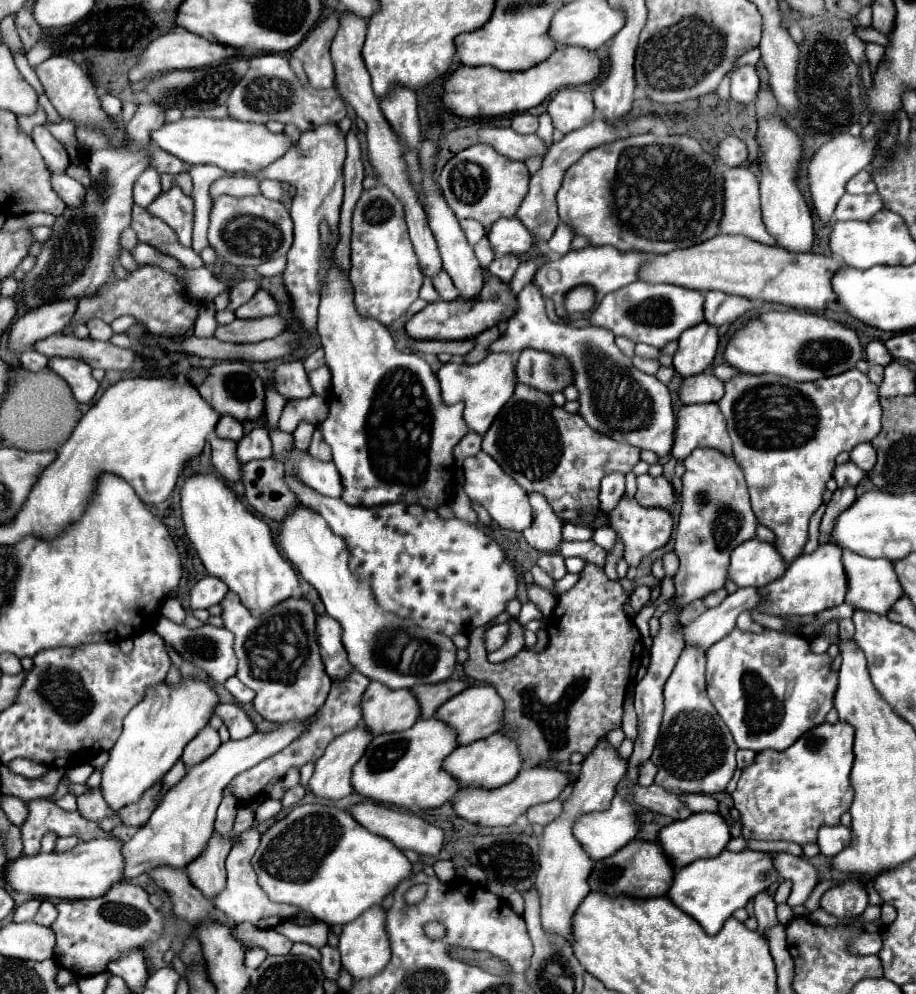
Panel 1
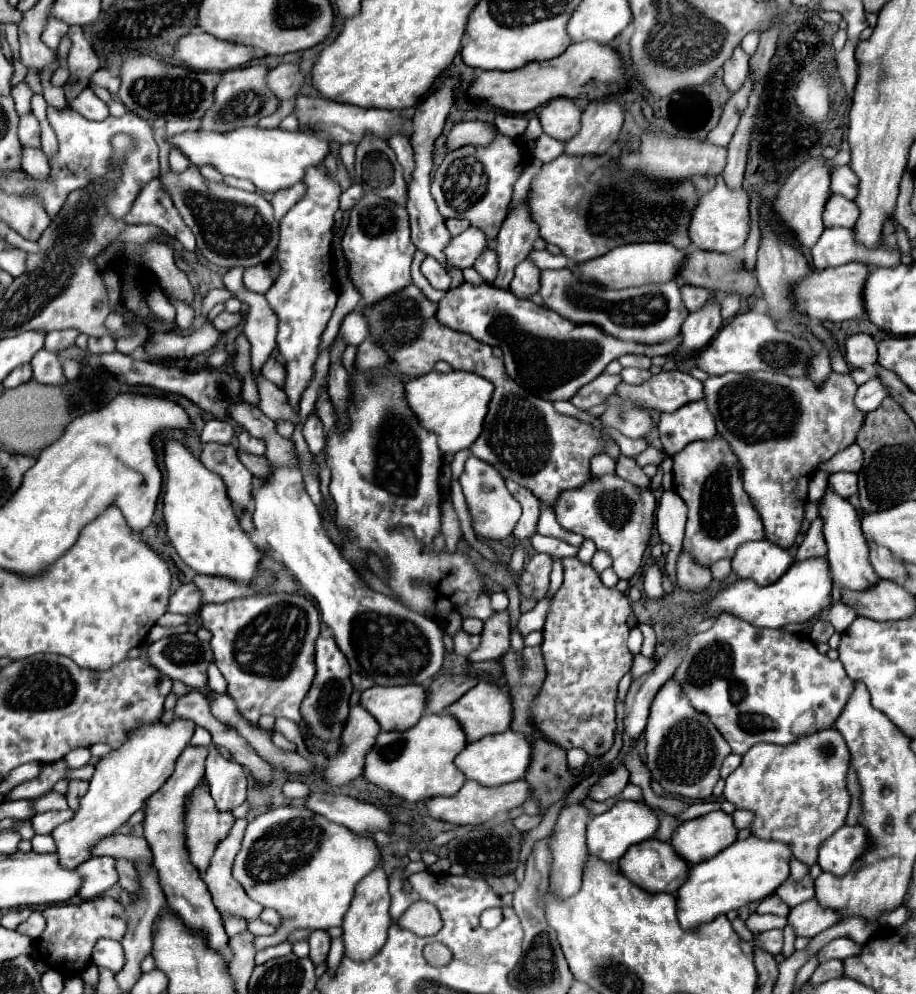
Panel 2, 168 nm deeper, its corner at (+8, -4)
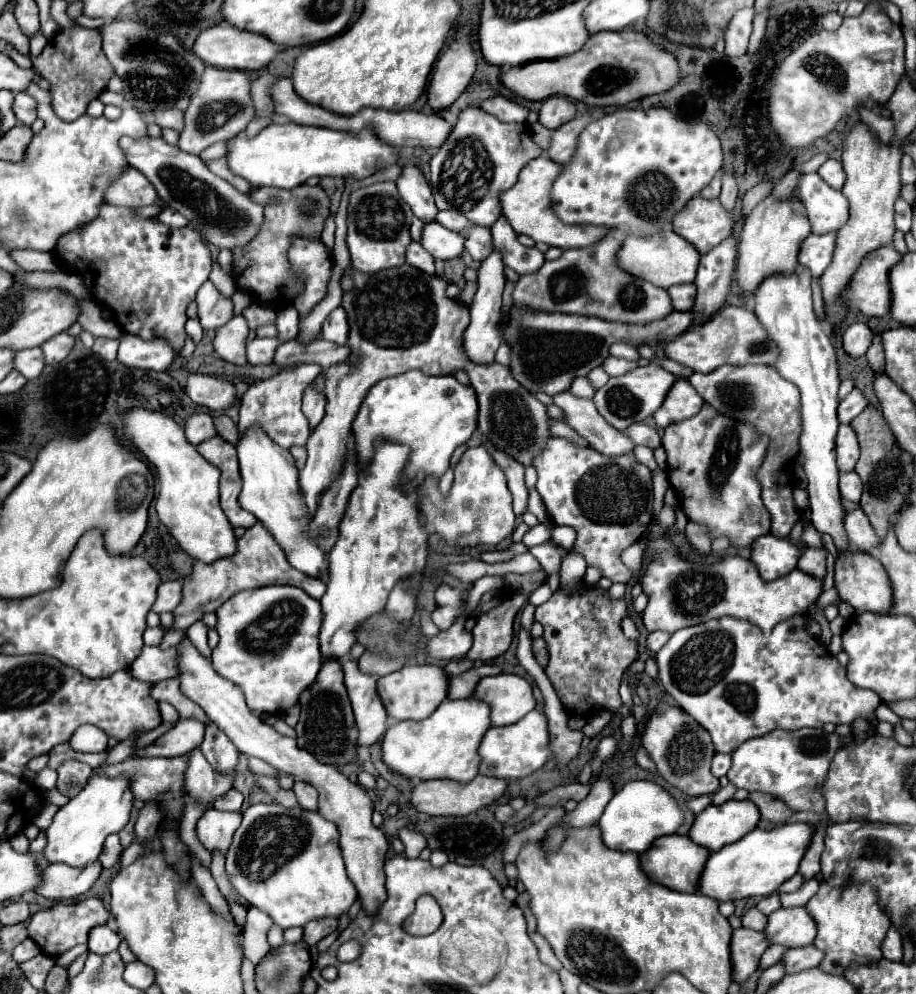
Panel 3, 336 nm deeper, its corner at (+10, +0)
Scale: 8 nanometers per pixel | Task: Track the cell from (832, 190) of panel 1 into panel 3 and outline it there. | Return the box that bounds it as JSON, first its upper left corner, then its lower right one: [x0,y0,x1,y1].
[736,196,810,294]

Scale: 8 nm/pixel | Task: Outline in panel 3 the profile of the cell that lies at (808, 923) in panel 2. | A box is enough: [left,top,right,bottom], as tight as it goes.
[764,908,816,948]

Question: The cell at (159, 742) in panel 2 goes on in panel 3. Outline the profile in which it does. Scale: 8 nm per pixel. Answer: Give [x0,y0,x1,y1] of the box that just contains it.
[44,778,134,868]

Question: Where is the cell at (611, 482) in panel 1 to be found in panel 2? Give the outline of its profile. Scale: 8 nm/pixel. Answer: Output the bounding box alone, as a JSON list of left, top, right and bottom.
[592,454,616,478]

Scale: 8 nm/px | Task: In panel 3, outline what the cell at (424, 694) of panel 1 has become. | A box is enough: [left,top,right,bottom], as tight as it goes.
[448,664,502,698]

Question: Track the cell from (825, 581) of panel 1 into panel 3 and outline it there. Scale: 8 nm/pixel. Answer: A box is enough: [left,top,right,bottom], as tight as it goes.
[638,536,822,634]

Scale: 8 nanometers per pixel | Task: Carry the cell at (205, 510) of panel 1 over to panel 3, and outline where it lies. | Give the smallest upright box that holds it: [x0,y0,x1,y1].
[122,408,236,562]

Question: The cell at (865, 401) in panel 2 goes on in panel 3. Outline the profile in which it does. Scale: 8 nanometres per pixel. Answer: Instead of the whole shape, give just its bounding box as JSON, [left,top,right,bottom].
[838,388,866,424]

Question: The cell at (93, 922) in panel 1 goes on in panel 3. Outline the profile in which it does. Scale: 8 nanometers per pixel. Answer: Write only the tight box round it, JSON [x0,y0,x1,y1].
[28,898,108,958]

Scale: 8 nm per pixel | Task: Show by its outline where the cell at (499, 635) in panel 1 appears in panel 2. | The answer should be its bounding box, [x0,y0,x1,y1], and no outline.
[454,630,480,658]

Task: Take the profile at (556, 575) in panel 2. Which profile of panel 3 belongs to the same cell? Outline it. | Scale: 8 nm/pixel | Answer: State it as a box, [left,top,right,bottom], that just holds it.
[530,584,552,606]

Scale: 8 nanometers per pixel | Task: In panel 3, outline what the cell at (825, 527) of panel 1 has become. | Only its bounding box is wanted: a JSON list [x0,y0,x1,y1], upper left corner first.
[798,548,826,580]

